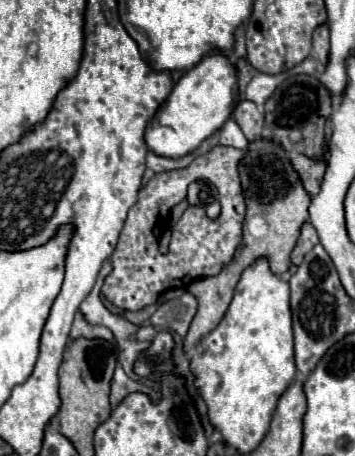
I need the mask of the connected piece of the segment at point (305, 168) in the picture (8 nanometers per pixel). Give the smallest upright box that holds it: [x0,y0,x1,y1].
[291,154,325,196]

